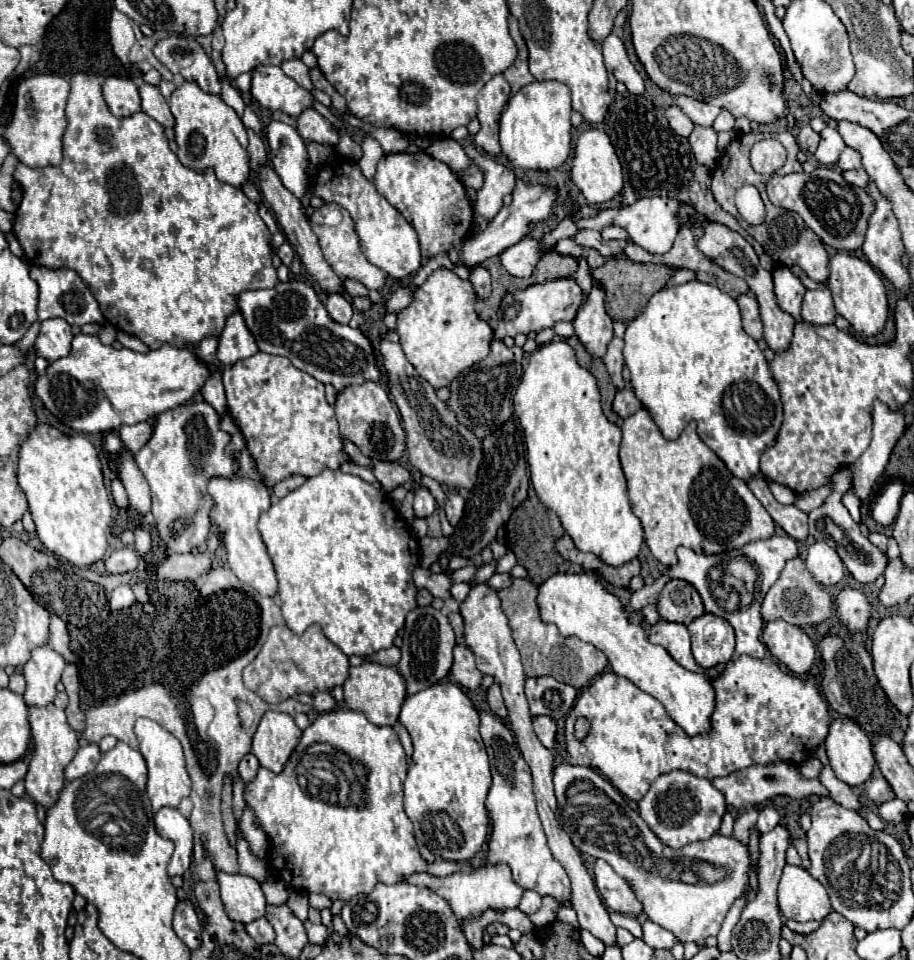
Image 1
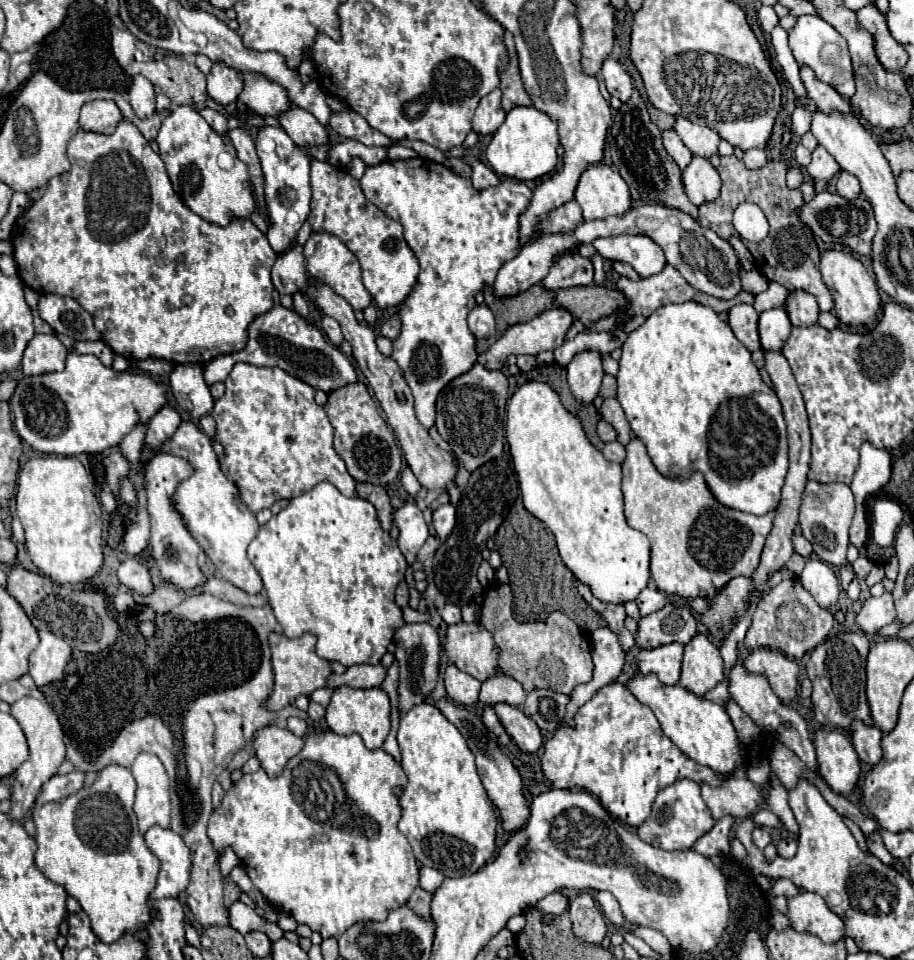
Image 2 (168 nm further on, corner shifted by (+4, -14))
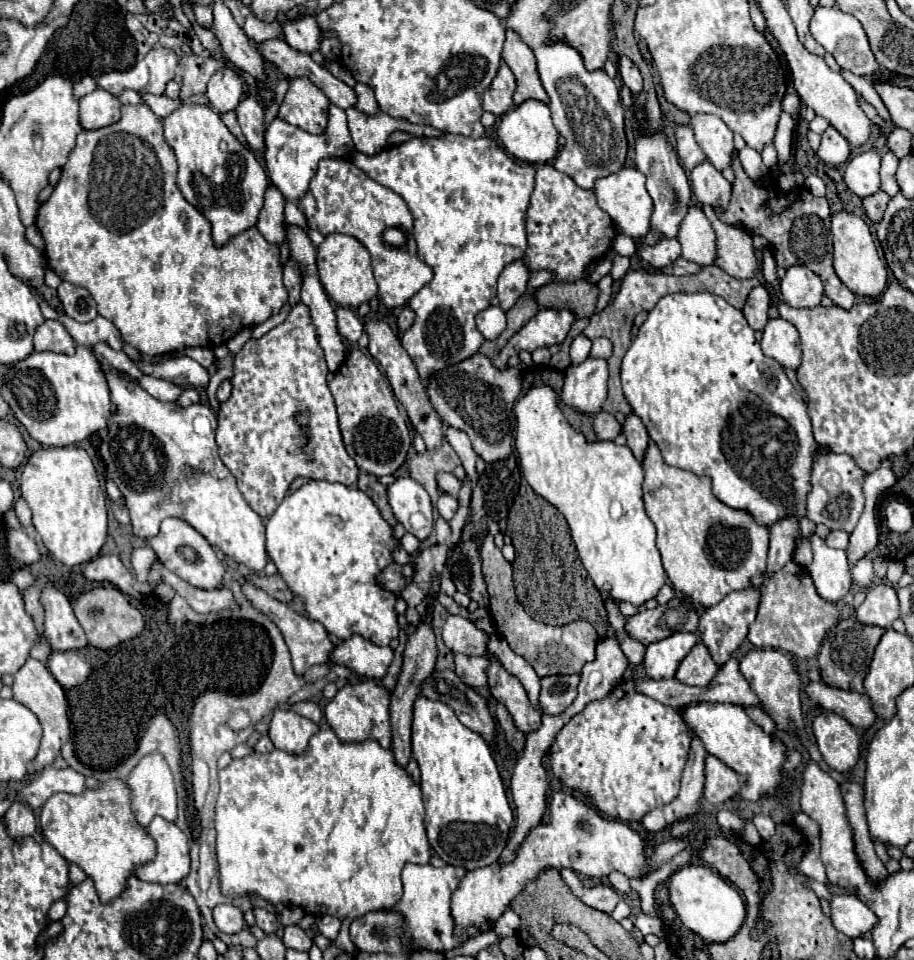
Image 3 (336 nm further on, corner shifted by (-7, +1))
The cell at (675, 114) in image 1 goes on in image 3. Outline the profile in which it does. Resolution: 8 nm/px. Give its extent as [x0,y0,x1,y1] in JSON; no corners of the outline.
[675,126,705,170]

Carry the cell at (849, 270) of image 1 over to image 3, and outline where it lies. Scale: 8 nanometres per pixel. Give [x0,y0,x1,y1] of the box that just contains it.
[831,212,887,296]

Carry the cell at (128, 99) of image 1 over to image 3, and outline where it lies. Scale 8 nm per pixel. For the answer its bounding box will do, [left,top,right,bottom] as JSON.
[79,90,119,130]

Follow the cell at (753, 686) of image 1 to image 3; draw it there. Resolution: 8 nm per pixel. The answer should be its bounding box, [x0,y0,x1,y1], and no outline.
[549,680,691,822]

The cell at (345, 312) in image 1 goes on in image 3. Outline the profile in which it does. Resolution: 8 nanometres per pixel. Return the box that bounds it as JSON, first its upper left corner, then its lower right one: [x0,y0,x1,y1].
[337,308,363,342]

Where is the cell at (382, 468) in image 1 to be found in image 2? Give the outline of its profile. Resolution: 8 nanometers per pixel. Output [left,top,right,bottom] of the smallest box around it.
[356,483,392,531]

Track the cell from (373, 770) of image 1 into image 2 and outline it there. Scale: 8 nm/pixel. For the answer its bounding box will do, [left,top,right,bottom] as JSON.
[208,729,418,939]

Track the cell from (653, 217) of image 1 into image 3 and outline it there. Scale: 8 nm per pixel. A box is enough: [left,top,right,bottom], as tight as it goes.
[635,238,681,268]

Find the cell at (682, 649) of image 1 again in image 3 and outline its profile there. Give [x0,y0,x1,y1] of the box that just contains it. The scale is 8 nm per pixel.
[645,632,699,680]

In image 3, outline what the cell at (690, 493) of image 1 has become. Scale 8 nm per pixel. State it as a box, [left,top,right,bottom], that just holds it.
[645,442,769,608]

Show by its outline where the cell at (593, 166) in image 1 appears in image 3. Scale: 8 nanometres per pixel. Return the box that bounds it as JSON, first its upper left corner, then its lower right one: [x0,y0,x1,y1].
[595,168,653,240]

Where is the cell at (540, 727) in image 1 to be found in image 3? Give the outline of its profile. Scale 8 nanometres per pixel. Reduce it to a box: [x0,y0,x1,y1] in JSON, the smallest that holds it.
[485,650,541,732]

